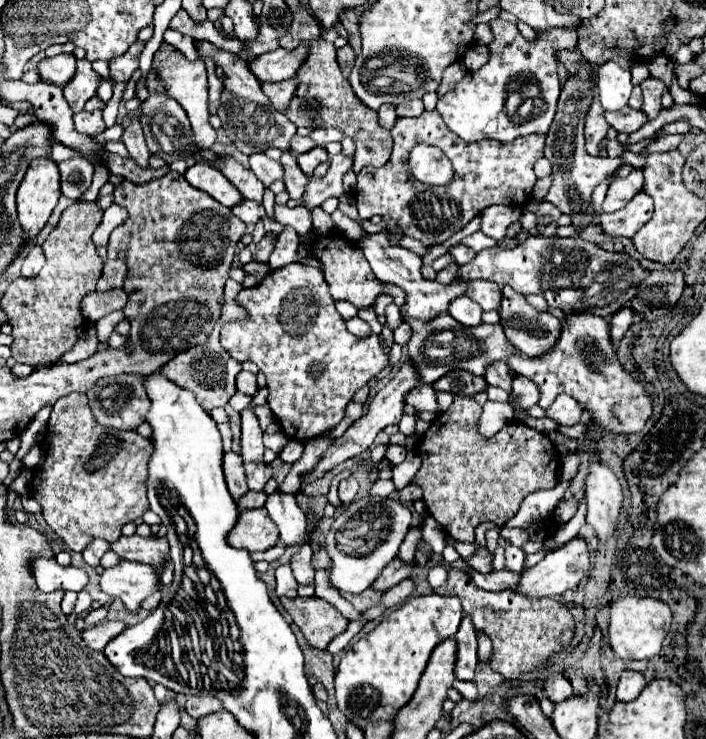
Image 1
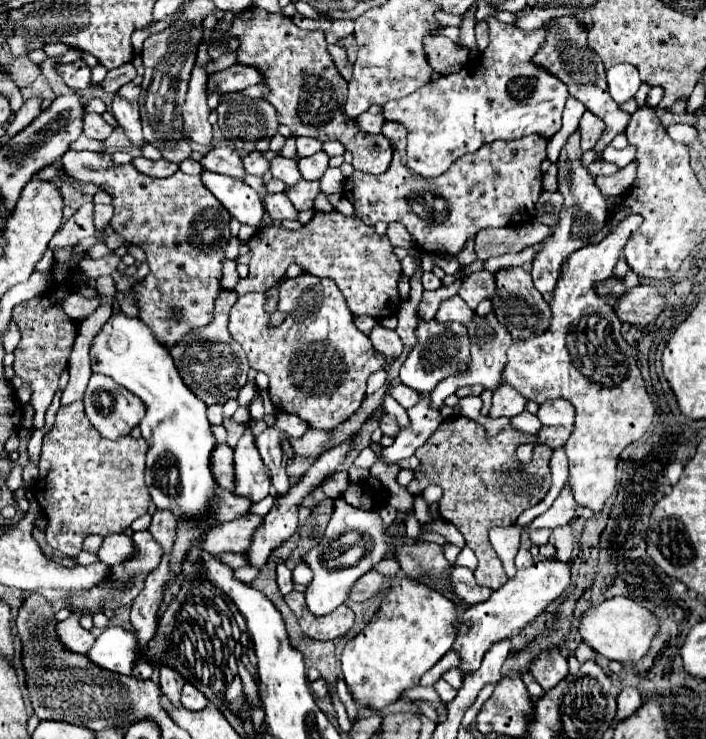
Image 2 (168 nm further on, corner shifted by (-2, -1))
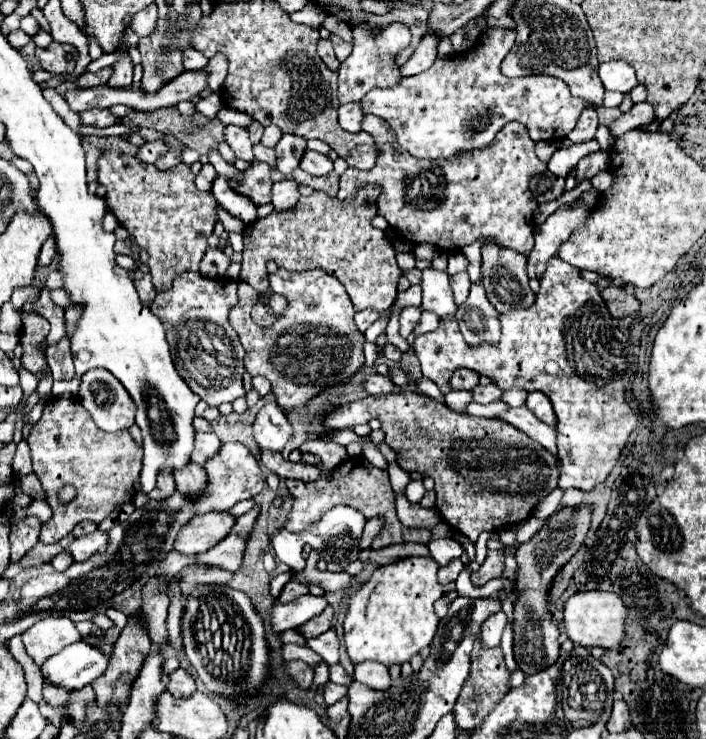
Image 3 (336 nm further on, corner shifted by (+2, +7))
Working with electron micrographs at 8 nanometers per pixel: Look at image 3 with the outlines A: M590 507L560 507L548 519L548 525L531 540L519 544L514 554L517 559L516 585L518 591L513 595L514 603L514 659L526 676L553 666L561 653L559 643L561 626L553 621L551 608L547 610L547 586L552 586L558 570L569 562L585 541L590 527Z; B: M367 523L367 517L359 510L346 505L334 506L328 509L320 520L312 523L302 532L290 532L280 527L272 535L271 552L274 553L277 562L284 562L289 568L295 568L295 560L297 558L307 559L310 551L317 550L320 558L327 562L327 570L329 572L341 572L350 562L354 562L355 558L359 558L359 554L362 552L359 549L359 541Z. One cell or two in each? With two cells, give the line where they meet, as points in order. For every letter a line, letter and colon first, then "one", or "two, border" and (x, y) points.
A: one
B: one

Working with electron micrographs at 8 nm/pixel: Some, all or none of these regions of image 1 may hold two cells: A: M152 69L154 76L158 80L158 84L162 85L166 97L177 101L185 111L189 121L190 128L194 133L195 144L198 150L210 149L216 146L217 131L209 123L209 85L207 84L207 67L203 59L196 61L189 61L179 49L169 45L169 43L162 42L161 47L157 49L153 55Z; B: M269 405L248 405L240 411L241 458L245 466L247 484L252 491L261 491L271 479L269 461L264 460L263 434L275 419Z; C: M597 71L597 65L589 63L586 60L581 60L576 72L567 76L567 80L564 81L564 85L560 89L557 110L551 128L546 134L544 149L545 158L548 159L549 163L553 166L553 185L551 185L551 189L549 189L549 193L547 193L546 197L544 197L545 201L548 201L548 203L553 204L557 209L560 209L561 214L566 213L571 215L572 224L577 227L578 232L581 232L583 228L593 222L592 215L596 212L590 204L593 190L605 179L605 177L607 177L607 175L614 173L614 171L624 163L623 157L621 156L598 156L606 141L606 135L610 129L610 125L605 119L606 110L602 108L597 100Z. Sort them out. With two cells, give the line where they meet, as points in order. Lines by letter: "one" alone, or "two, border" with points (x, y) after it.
A: one
B: two, border (252, 406), (252, 411), (256, 415), (258, 425), (263, 432)
C: two, border (596, 100), (588, 107), (583, 123), (583, 136), (586, 149), (592, 155), (597, 156)

